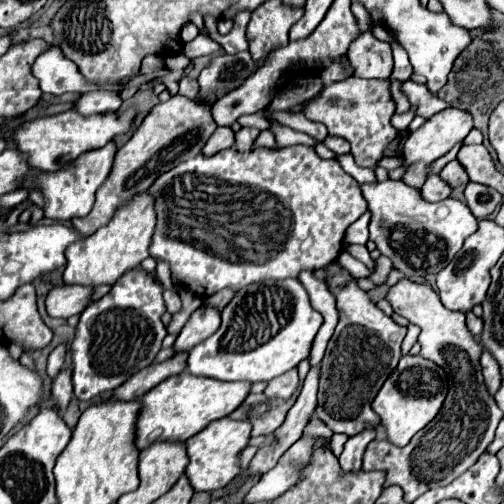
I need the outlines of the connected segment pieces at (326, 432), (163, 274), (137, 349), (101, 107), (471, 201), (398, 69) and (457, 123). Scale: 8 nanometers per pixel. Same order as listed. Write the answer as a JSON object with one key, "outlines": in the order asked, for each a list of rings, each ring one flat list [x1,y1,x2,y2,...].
{"outlines":[[[314,418,314,420,312,420,308,426,306,426,304,436,308,436,308,434,314,434,314,436,324,438,324,442,326,442,326,444,332,440,332,432,330,432,330,428,328,428,324,422,320,422,318,418]],[[157,260,157,266,156,266,156,274,162,284,168,288,169,290,172,290,173,292,178,293,178,290,180,290,179,285,175,285,172,282,171,278,171,271,169,268,169,265,165,263,165,261]],[[144,270,126,272,106,296,92,302,80,314,72,342,72,368,76,368,72,374,74,396,78,400,92,400,94,396,108,394,132,374,150,366,166,336,166,328,160,320,164,312,162,286]],[[90,92,90,94,84,94,80,96,76,102,74,102,74,108,84,114,84,116,90,116,90,114,98,114,98,112,110,112,110,110,118,110,122,105,123,100,116,92]],[[470,182,466,186,464,196,466,196,466,202,468,202,470,212,474,212,474,216,478,220,484,220,502,202,502,196,496,190,488,188,484,184,476,184,476,182]],[[394,39,390,42,393,57,394,57,394,68,392,72,392,78,398,81,406,81,410,79,413,69,409,62,409,57,404,50,403,46,398,42,397,39]],[[446,108,446,110,438,112,436,116,432,116,416,132,408,134,408,138,404,142,404,150,402,150,402,158,404,158,402,166,406,168,406,172,404,172,404,176,400,180,406,182,408,186,420,190,422,184,426,182,428,168,432,166,432,162,438,160,440,156,444,156,454,144,462,142,470,130,472,130,472,116,468,112,464,112,464,110]]]}

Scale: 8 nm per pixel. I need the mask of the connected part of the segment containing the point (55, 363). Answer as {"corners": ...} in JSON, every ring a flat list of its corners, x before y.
{"corners":[[58,344,50,352,50,356,48,356,48,376,50,378,54,378,60,372,60,368,64,364,64,356,66,356,66,344]]}

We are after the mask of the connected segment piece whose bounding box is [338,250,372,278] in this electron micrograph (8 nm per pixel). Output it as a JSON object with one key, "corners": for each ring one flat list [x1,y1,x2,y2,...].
{"corners":[[342,250,340,252,340,256,338,256,338,262,354,276,354,278,368,278,372,272,360,262,360,260,356,260,350,252,346,252,346,250]]}

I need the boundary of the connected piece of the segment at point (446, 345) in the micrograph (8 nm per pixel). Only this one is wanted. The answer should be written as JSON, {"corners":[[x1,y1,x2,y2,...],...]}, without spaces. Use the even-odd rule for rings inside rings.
{"corners":[[400,280,390,288,386,298,390,300,396,314,410,320,401,346,402,355,408,354,418,339,422,346,420,356,432,360,448,374,448,394,444,398,442,410,426,428,422,428,412,438,408,446,400,448,388,440,372,440,364,454,362,470,384,470,384,488,400,486,404,490,404,500,414,502,426,490,446,486,456,480,482,456,486,446,494,440,494,432,498,422,502,420,502,412,496,406,496,400,490,396,482,378,480,354,484,348,468,332,462,312,446,310,440,302,440,296,430,286,410,280]]}

